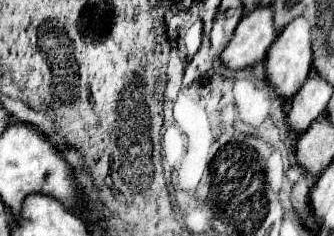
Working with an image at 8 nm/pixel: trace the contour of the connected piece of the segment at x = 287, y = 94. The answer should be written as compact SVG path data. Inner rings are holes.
M299 17L283 29L283 33L277 37L277 41L269 47L269 53L267 53L267 59L265 59L267 81L277 91L279 97L291 99L301 89L301 85L305 83L305 79L311 71L311 57L313 57L311 27L309 27L309 21L305 17Z

